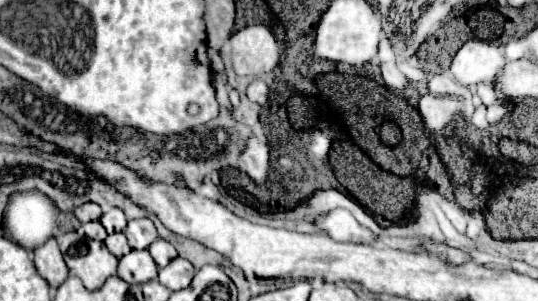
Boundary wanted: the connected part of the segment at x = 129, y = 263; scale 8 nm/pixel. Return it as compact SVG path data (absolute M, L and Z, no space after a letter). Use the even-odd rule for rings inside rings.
M132 250L120 258L118 276L128 284L144 284L158 276L158 266L148 250Z

